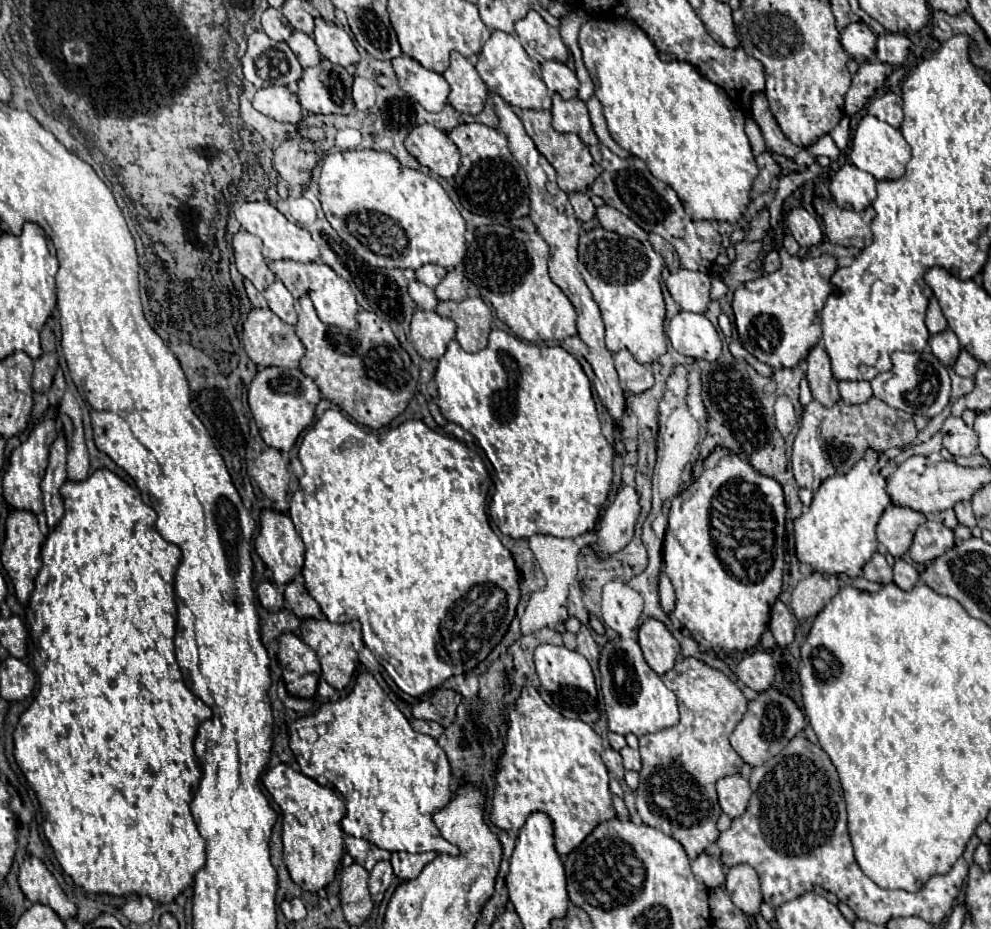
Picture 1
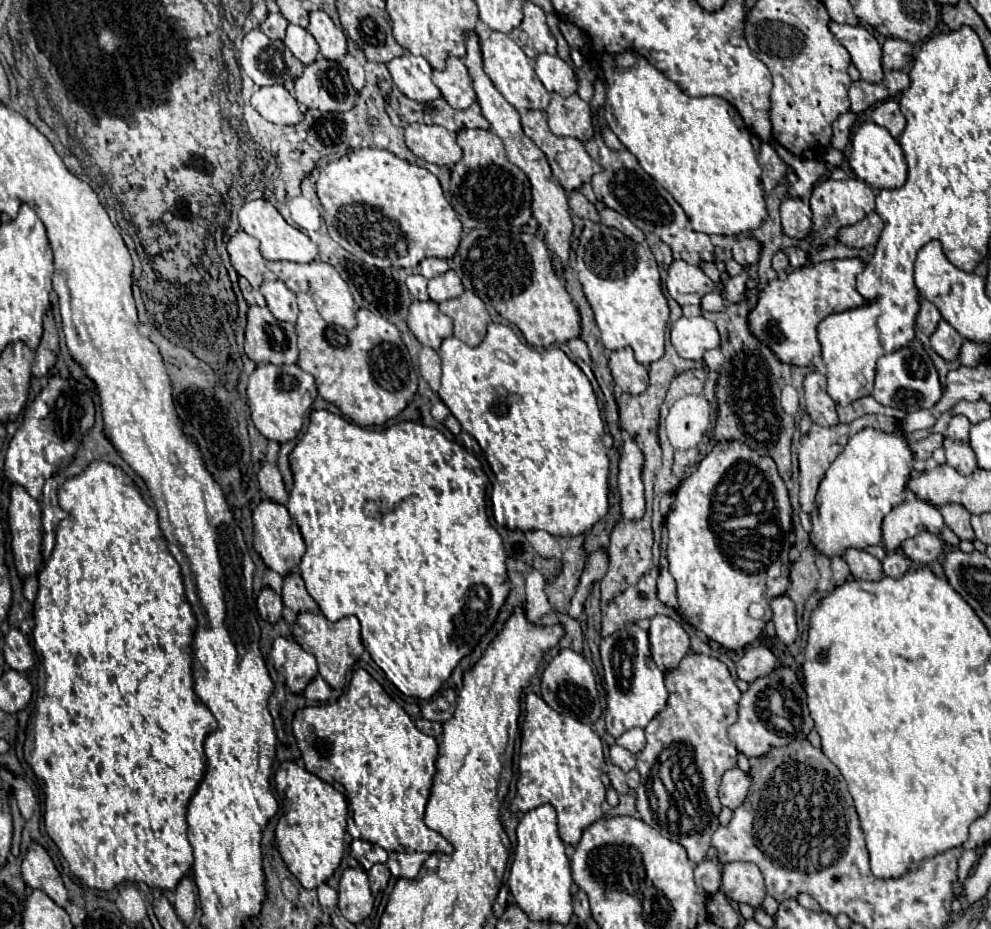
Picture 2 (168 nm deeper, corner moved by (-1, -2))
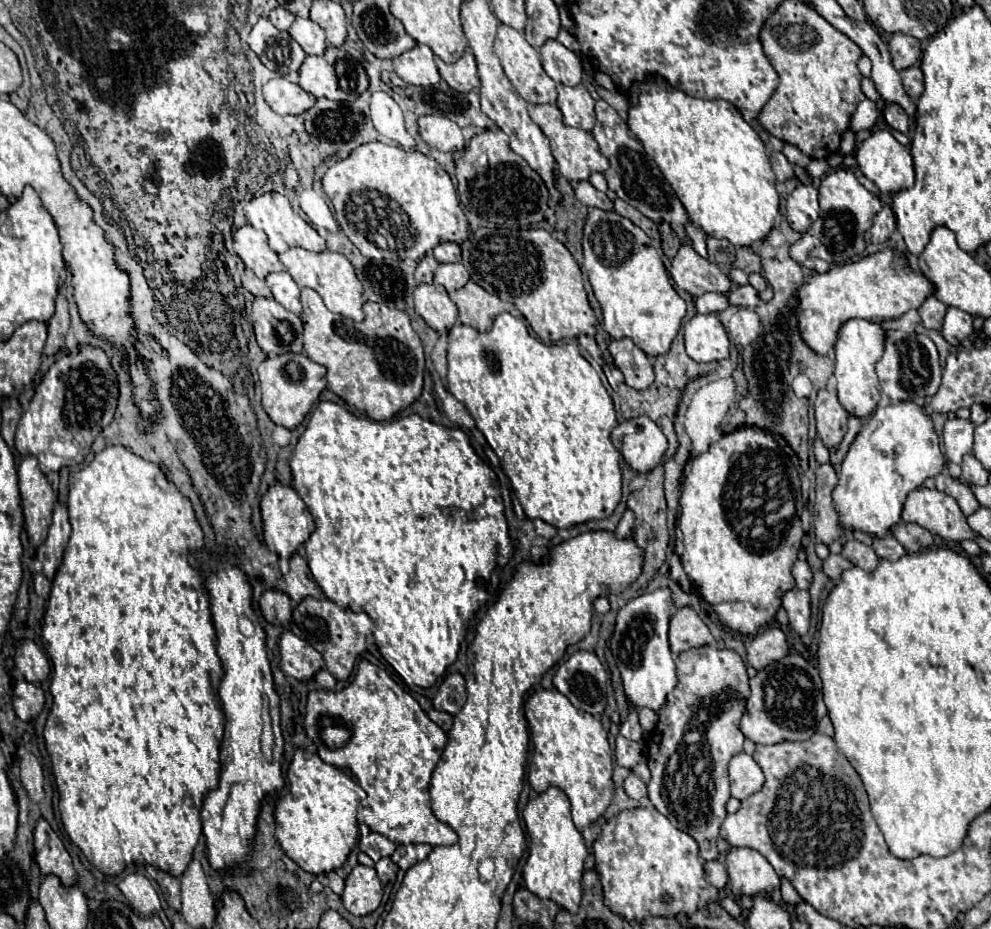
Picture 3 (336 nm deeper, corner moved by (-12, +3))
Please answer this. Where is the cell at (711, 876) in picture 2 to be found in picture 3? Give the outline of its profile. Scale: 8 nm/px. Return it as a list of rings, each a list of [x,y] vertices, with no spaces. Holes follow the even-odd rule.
[[[707,861],[705,875],[707,875],[707,881],[717,889],[723,889],[727,885],[727,869],[721,861]]]

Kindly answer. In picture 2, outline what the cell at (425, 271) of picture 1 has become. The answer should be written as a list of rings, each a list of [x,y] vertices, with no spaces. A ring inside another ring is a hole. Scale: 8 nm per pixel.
[[[424,258],[420,262],[420,274],[424,278],[434,278],[438,274],[444,274],[446,270],[448,270],[448,264],[442,258]]]

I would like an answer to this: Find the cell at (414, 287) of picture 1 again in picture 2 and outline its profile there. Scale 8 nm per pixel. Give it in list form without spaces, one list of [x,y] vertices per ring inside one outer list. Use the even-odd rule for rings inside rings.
[[[412,274],[406,278],[406,286],[410,290],[410,294],[416,298],[416,300],[428,300],[428,290],[426,290],[426,284],[428,280],[420,274]]]

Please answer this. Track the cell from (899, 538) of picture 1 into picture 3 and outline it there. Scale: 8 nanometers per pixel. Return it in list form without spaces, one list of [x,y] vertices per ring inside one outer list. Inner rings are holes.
[[[919,487],[911,491],[911,495],[905,499],[901,519],[905,523],[917,523],[929,529],[933,535],[951,541],[975,537],[957,501],[937,489]]]

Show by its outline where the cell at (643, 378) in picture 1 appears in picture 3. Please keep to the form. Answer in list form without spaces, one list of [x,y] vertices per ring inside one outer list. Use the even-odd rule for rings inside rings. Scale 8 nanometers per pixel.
[[[621,339],[609,345],[609,351],[615,359],[617,369],[625,375],[625,383],[633,389],[647,389],[655,381],[653,365],[649,363],[647,355],[631,341]]]

